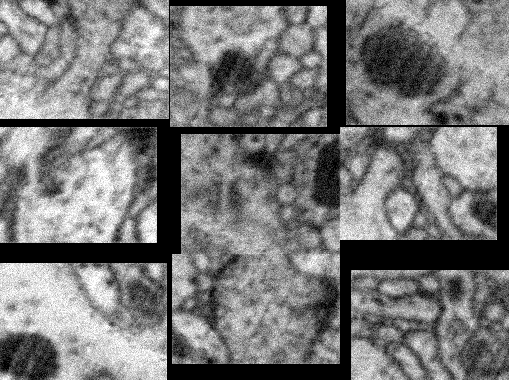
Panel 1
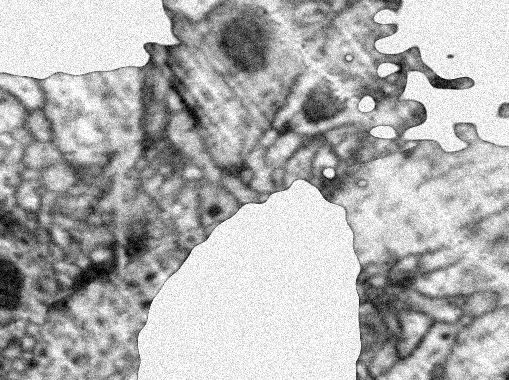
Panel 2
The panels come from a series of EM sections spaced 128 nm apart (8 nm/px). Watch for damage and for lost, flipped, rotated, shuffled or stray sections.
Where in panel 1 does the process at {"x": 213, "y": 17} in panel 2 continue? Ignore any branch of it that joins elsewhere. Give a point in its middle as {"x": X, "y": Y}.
{"x": 397, "y": 65}

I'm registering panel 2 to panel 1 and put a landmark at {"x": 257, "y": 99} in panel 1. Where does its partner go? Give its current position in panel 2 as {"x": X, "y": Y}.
{"x": 66, "y": 212}

